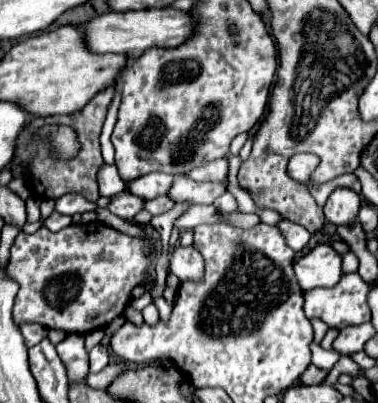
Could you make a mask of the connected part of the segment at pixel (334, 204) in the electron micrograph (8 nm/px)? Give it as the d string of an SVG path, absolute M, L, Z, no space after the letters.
M336 187L324 205L324 215L334 225L352 223L360 209L360 197L348 187Z

